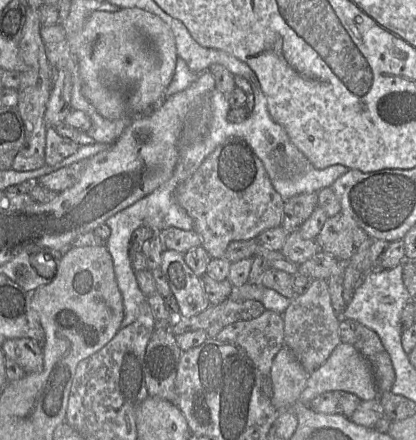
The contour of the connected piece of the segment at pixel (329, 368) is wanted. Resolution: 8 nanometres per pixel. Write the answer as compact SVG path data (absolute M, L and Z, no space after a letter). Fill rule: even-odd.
M344 342L333 350L330 357L315 371L308 375L306 387L300 396L304 405L326 392L351 393L361 401L371 401L379 397L369 361L352 345Z

